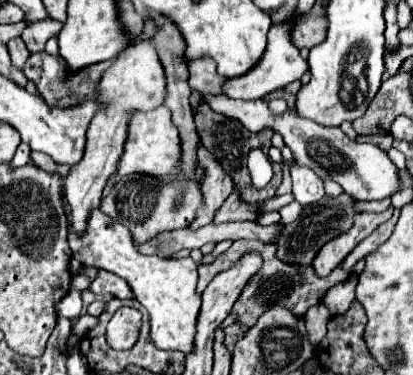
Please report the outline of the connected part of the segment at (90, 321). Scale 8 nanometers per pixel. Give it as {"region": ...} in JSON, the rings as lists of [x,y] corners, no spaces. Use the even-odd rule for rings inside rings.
{"region":[[[89,314],[81,315],[75,324],[72,326],[72,334],[87,334],[87,331],[91,331],[99,323],[99,318],[91,316]]]}

